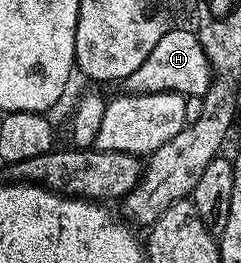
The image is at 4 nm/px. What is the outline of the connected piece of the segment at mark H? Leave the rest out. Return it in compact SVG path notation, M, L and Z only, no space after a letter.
M176 27L173 31L172 28L165 30L164 35L158 37L158 45L154 45L154 49L150 49L150 57L146 57L146 61L142 61L142 65L138 65L138 69L134 69L134 73L130 73L130 77L122 80L122 87L130 95L173 91L187 97L189 95L204 95L207 93L208 86L212 84L213 78L214 72L208 64L208 58L198 41L195 30L188 29L188 31L183 31L182 28Z

